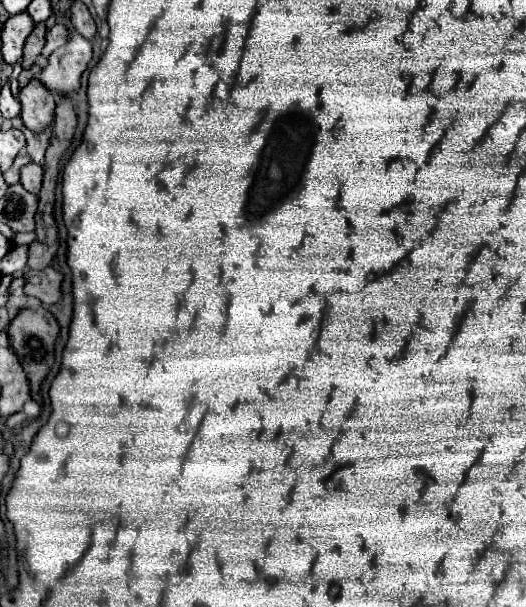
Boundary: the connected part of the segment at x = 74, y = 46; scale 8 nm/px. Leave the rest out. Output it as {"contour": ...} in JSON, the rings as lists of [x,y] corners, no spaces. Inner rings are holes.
{"contour":[[[73,34],[69,44],[61,46],[57,52],[53,52],[53,56],[49,56],[49,64],[43,68],[39,80],[47,90],[75,98],[81,88],[81,74],[87,70],[91,58],[91,42],[79,34]]]}

